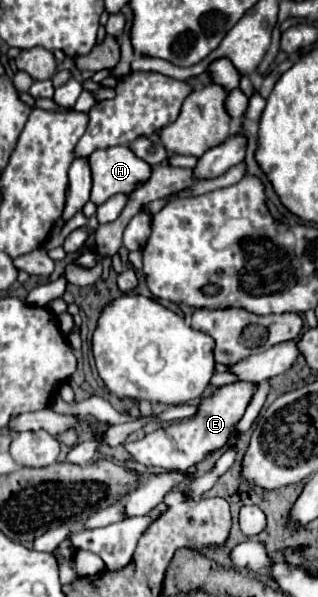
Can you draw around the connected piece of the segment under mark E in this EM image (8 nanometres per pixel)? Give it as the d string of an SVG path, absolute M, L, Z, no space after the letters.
M232 382L232 384L220 386L214 394L200 400L196 414L190 420L158 428L140 440L124 442L122 446L130 452L130 456L136 462L144 466L156 466L166 472L186 472L198 462L202 462L208 454L226 448L228 442L234 444L232 438L240 438L236 424L244 416L244 410L250 404L256 388L258 384L252 384L252 382Z

